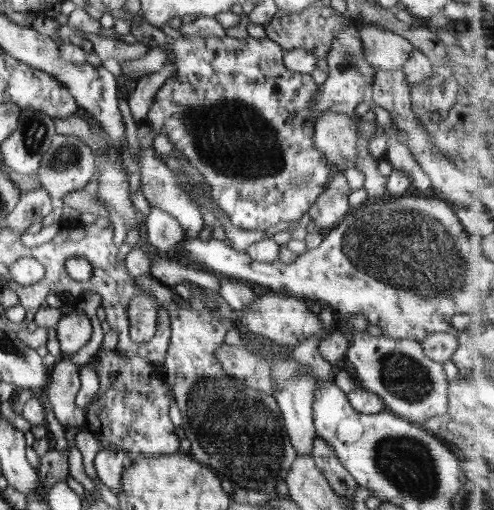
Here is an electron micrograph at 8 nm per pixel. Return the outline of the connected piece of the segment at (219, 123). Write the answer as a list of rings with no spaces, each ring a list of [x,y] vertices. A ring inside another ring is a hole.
[[[139,17],[134,23],[130,24],[130,32],[136,37],[137,42],[140,42],[147,46],[149,48],[149,51],[153,48],[163,48],[165,52],[167,52],[167,62],[173,62],[175,64],[175,68],[177,68],[176,74],[174,74],[173,77],[170,77],[163,83],[163,85],[160,87],[160,89],[156,92],[156,95],[154,96],[154,101],[152,105],[150,106],[147,118],[145,119],[145,123],[149,124],[151,126],[152,130],[154,130],[157,134],[167,134],[169,137],[169,140],[174,144],[174,146],[179,149],[184,156],[189,160],[189,162],[201,172],[201,174],[204,176],[205,180],[207,181],[207,184],[211,188],[211,196],[212,200],[215,201],[216,205],[219,206],[225,212],[233,226],[236,226],[237,228],[242,228],[243,230],[262,230],[265,231],[268,228],[271,228],[271,226],[275,226],[275,224],[279,224],[279,222],[285,222],[287,221],[294,221],[297,220],[297,218],[303,217],[303,214],[311,208],[311,206],[316,201],[316,198],[320,196],[320,194],[325,190],[325,187],[328,185],[328,182],[333,177],[334,171],[331,166],[328,165],[327,159],[325,158],[325,155],[323,152],[321,152],[314,143],[314,124],[310,120],[310,114],[312,113],[312,100],[314,100],[314,95],[317,92],[320,92],[320,86],[315,84],[315,81],[313,81],[313,78],[309,74],[295,74],[295,72],[291,72],[291,70],[287,70],[285,68],[285,64],[283,64],[283,56],[284,56],[284,50],[281,49],[281,46],[278,46],[275,44],[275,42],[272,42],[272,40],[269,40],[267,37],[265,38],[254,38],[249,35],[239,34],[239,33],[229,33],[226,34],[224,37],[219,36],[185,36],[184,39],[174,34],[173,30],[170,30],[167,28],[167,24],[165,24],[166,27],[163,28],[163,31],[158,29],[157,27],[154,27],[153,25],[150,25],[149,23],[145,22],[143,20],[143,17]]]

